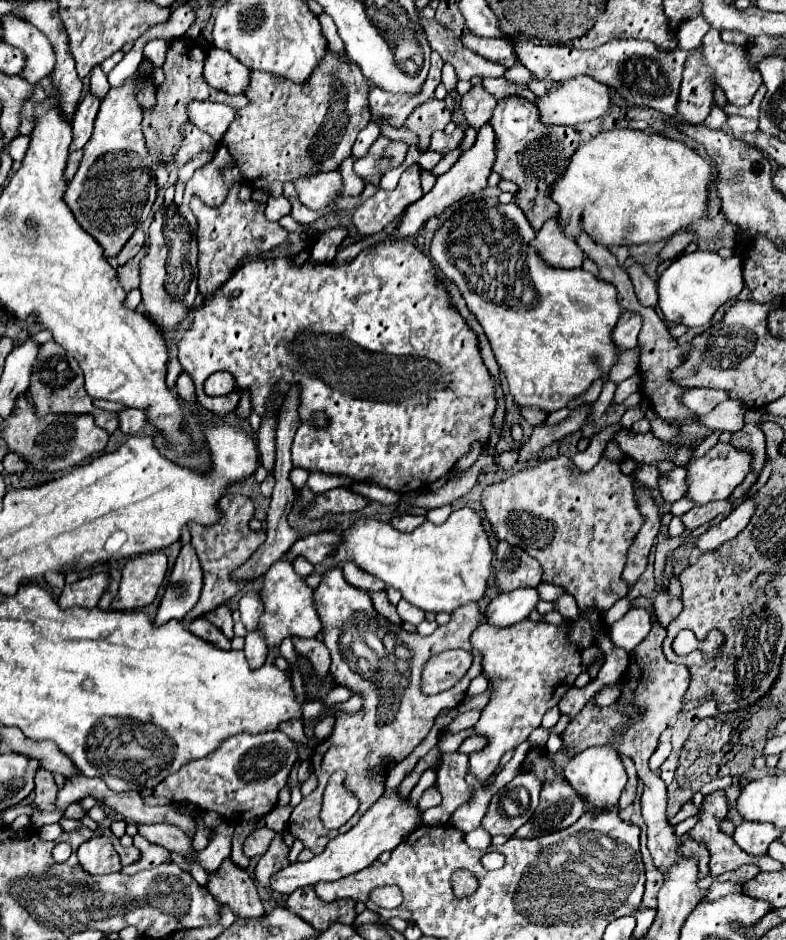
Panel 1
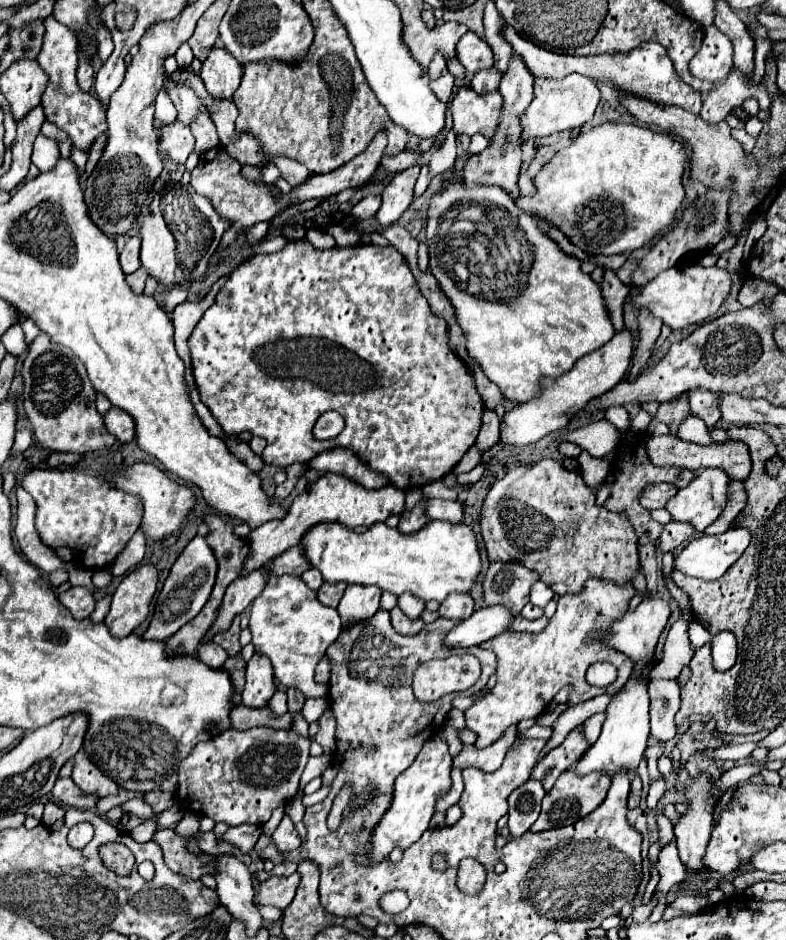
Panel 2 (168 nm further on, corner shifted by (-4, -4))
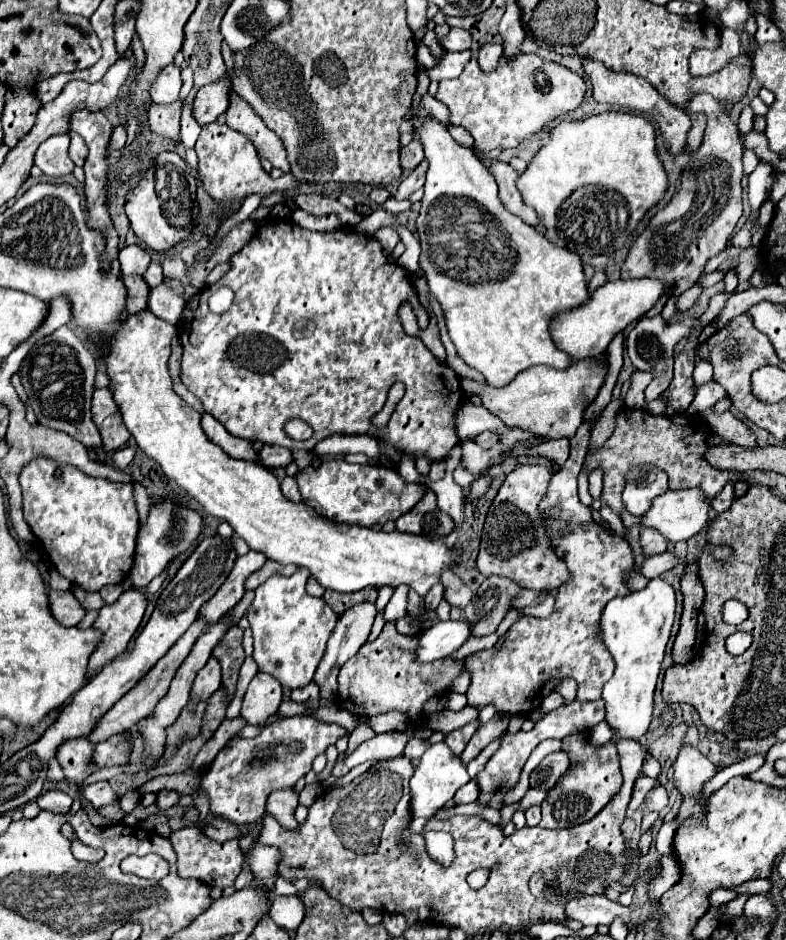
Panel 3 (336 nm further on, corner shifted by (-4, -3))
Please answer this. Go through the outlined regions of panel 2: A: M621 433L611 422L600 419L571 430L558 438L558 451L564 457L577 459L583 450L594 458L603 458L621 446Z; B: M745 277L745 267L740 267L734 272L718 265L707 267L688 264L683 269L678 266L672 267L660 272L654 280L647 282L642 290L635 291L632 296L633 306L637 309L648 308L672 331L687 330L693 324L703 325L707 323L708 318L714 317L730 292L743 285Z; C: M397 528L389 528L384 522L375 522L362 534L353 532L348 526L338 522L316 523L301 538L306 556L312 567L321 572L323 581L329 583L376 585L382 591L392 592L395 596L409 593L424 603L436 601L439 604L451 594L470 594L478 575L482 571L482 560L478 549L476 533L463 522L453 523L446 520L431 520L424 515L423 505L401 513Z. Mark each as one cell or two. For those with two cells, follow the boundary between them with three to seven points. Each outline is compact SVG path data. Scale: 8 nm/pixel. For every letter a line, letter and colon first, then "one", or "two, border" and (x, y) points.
A: two, border (559, 443), (563, 440), (572, 441), (583, 449)
B: one
C: two, border (429, 521), (411, 533), (401, 533), (397, 528)

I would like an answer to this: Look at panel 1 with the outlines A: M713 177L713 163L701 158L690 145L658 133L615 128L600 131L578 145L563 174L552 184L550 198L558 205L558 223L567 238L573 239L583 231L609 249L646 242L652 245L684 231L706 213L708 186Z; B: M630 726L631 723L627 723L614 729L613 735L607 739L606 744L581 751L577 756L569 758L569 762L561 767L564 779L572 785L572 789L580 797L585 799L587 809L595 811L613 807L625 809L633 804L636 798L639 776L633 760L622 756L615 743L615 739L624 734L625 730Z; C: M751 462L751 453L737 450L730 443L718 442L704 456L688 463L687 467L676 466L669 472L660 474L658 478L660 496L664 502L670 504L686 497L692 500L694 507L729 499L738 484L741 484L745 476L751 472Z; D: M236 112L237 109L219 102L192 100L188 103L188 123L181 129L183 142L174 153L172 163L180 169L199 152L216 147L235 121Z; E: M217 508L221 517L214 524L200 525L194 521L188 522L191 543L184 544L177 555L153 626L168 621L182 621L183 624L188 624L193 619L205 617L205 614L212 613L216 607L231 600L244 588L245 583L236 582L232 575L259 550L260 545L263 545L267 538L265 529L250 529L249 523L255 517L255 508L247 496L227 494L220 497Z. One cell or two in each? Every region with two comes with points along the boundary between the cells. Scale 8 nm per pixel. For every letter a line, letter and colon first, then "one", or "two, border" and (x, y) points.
A: one
B: two, border (622, 756), (621, 760), (626, 772), (627, 781), (617, 801), (617, 807)
C: two, border (687, 467), (686, 482), (685, 496)
D: two, border (188, 123), (199, 127), (216, 143)
E: two, border (191, 542), (202, 570), (202, 587), (197, 601), (180, 620)

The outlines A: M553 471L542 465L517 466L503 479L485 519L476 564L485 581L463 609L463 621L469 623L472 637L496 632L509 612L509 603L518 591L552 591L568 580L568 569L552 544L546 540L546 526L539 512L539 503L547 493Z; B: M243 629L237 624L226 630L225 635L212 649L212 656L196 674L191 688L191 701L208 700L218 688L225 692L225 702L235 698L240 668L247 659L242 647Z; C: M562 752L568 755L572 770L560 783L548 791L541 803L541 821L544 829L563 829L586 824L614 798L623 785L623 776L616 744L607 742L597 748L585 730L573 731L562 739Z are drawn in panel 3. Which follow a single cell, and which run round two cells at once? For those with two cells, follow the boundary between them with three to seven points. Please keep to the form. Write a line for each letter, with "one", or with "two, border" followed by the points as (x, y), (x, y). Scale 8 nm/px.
A: two, border (485, 578), (491, 575), (504, 577), (521, 588)
B: two, border (212, 656), (219, 662), (221, 687)
C: one

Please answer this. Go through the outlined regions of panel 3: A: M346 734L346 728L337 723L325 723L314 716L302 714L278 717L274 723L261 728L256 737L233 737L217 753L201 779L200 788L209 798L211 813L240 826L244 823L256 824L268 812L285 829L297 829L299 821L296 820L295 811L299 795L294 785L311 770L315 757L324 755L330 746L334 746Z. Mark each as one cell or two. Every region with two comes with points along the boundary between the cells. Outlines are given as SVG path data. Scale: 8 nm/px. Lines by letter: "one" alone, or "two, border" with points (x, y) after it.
A: two, border (293, 787), (278, 788), (272, 791), (265, 801), (266, 811)

